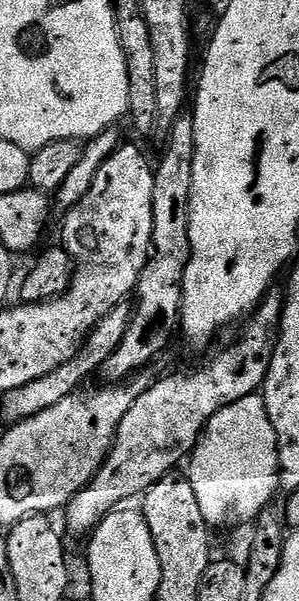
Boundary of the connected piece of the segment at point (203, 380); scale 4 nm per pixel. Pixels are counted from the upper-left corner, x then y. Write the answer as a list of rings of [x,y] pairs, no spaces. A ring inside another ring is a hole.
[[[281,290],[267,291],[253,315],[241,324],[242,332],[235,343],[220,348],[207,363],[200,364],[187,375],[155,378],[153,385],[140,393],[136,401],[132,401],[132,409],[124,413],[120,429],[101,469],[64,509],[68,530],[83,537],[89,536],[105,515],[125,504],[122,503],[125,499],[137,500],[145,495],[149,487],[156,485],[156,481],[171,474],[177,468],[174,466],[193,452],[208,421],[216,412],[244,397],[261,392],[282,326],[283,302]]]

